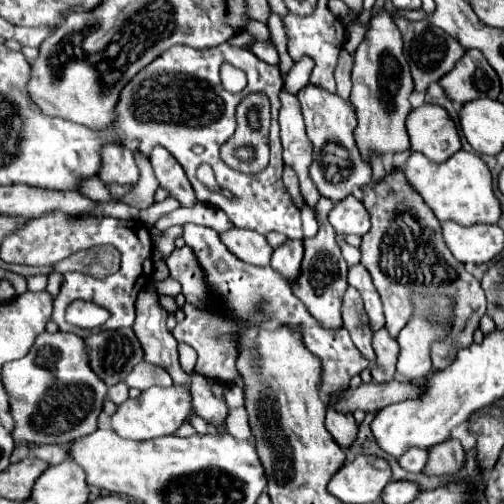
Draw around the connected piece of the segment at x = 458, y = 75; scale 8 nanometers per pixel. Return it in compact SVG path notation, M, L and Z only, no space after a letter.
M467 50L455 68L445 74L439 84L453 102L465 104L477 98L495 100L501 92L497 72L479 50Z

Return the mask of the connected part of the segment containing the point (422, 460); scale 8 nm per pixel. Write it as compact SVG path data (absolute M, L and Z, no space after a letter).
M411 448L407 450L401 460L399 460L401 468L407 472L423 472L423 466L427 464L427 450L419 450L419 448Z

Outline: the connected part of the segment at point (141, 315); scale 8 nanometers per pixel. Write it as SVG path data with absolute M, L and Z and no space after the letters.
M145 286L141 292L139 292L139 298L135 302L135 312L137 312L137 318L135 318L135 324L133 324L133 330L137 334L137 338L141 340L143 344L143 350L145 350L145 360L147 362L153 362L161 368L165 368L171 378L173 378L173 384L175 386L191 386L191 374L183 372L181 366L179 366L179 360L177 360L177 340L173 338L173 334L167 330L165 326L165 320L167 320L167 310L161 308L159 304L159 298L157 298L157 292L153 286Z

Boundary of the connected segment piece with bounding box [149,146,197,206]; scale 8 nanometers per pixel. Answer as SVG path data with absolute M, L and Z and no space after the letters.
M155 146L149 160L159 180L159 186L165 188L171 198L179 200L181 206L195 206L195 192L175 156L169 150L163 150L163 146Z

